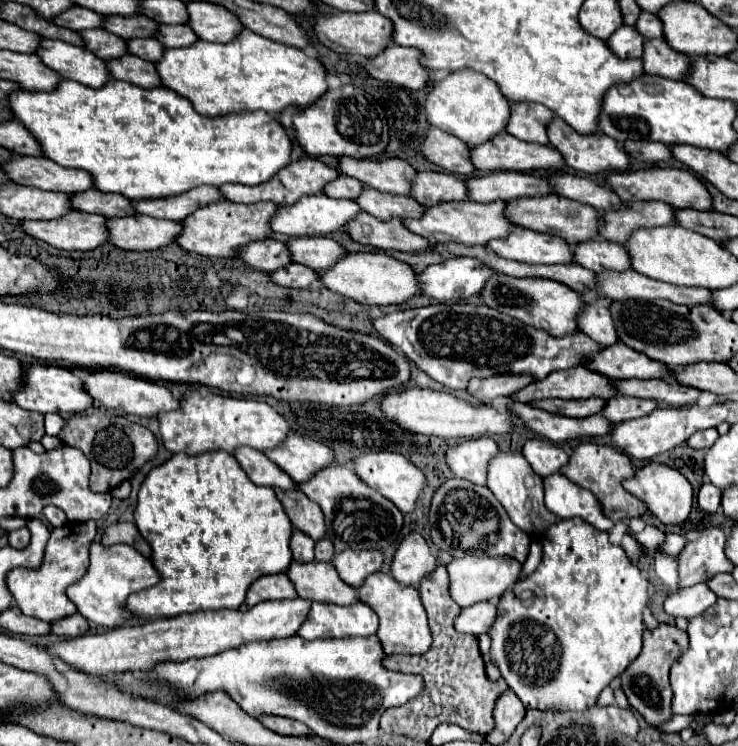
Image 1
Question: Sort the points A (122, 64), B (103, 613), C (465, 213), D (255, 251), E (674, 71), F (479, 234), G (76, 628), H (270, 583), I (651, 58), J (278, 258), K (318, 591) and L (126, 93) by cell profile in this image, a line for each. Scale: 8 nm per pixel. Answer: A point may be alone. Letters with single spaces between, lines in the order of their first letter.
A
B
C F
D J
E I
G
H
K
L

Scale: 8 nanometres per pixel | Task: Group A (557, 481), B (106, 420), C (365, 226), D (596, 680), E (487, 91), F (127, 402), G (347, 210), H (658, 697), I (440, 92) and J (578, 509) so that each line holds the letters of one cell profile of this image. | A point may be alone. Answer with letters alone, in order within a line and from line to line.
A J
B
C
D
E I
F
G
H

